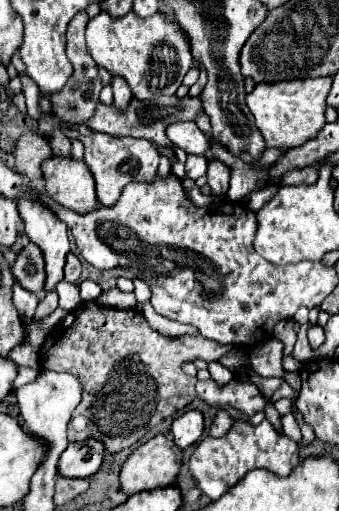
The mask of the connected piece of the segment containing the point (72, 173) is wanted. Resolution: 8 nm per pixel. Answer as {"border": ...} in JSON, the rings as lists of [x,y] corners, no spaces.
{"border":[[[51,156],[41,166],[51,200],[75,212],[89,212],[97,206],[95,180],[83,160]]]}

